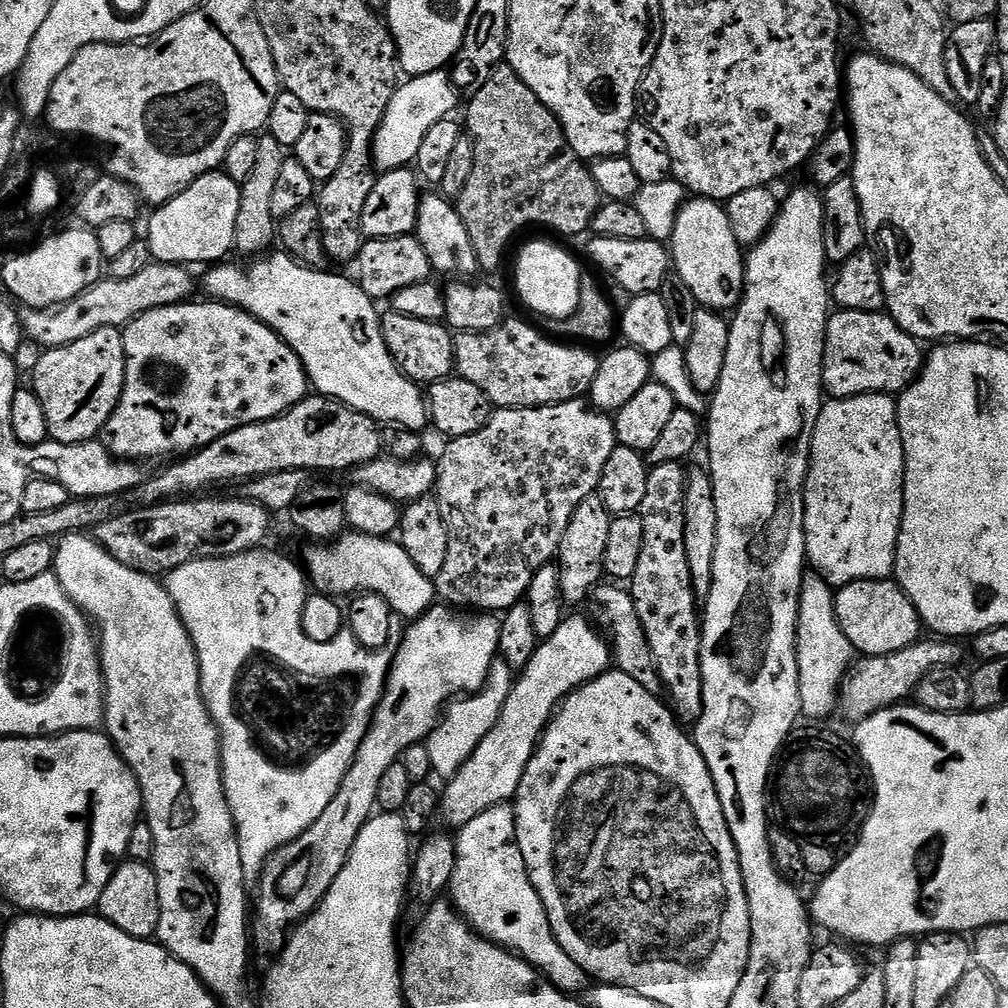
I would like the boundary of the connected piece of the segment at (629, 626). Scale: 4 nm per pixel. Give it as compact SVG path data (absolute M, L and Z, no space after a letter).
M602 582L588 595L586 612L597 629L610 641L615 667L634 678L634 682L638 682L638 686L647 692L659 693L662 688L660 675L656 672L654 654L650 652L650 642L646 642L646 630L642 630L631 591L616 582Z

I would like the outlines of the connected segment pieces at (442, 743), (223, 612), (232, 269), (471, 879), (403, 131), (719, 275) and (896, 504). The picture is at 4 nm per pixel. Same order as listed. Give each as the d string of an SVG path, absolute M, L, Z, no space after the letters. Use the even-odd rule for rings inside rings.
M503 662L492 665L488 682L479 692L467 698L457 698L447 705L440 717L436 729L428 735L426 741L432 759L432 770L437 777L451 778L455 772L474 754L478 742L494 730L494 722L498 722L498 714L502 714L502 706L506 706L506 698L510 698L510 690L514 683L514 671Z
M259 547L259 548L256 548L256 549L255 549L255 550L253 550L253 551L252 551L252 552L243 552L243 553L242 553L242 554L234 554L234 555L233 555L233 556L215 556L215 557L214 557L214 558L210 558L210 559L209 559L209 560L191 560L191 561L190 561L190 562L186 562L186 563L185 563L185 564L183 564L183 565L182 565L182 566L178 566L178 567L177 567L177 568L175 568L175 570L174 570L174 571L172 571L172 572L170 572L170 573L167 573L167 576L166 576L166 587L167 587L167 589L168 589L168 593L169 593L169 594L170 594L170 598L171 598L171 599L172 599L172 601L173 601L173 602L174 602L174 606L175 606L175 607L176 607L176 609L177 609L177 610L178 610L178 614L179 614L179 615L180 615L180 617L181 617L181 618L182 618L182 622L183 622L183 623L184 623L184 625L185 625L185 626L186 626L186 630L187 630L187 631L188 631L188 633L189 633L189 634L190 634L190 638L191 638L191 639L192 639L192 641L193 641L193 642L194 642L194 650L195 650L195 651L196 651L196 657L197 657L197 658L198 658L198 662L199 662L199 663L200 663L200 693L201 693L201 694L203 694L203 695L204 695L204 705L206 705L206 707L208 707L208 712L209 712L209 714L211 714L211 715L212 715L212 720L213 720L213 721L214 721L214 723L216 723L216 728L217 728L217 730L218 730L218 731L219 731L219 732L220 732L220 766L221 766L221 768L223 768L223 769L224 769L224 793L225 793L225 794L226 794L226 798L227 798L227 799L228 799L228 805L229 805L229 806L230 806L230 810L231 810L231 811L232 811L232 817L233 817L233 818L234 818L234 822L235 822L235 823L236 823L236 837L237 837L237 838L238 838L238 842L239 842L239 843L240 843L240 853L241 853L241 854L242 854L242 870L243 870L243 871L244 871L244 878L245 878L245 881L248 881L248 882L252 882L252 881L255 881L255 880L256 880L256 879L257 879L257 877L259 877L259 875L260 875L260 872L261 872L261 871L262 871L262 869L264 869L264 861L265 861L265 860L267 860L267 859L268 859L268 857L269 857L269 856L271 856L271 855L272 855L272 853L274 853L274 852L277 852L277 850L279 850L279 848L281 848L281 847L282 847L282 846L286 846L286 845L287 845L287 844L288 844L288 843L290 843L290 842L291 842L291 841L292 841L292 840L296 840L296 839L297 839L297 838L299 838L299 836L300 836L300 835L301 835L301 834L303 834L303 833L304 833L304 832L305 832L305 830L306 830L306 829L307 829L307 828L309 828L309 827L310 827L310 826L314 826L314 822L318 822L318 818L322 818L322 814L323 814L323 813L324 813L324 811L325 811L325 810L326 810L326 806L330 806L330 798L334 798L334 794L338 794L338 790L339 790L339 789L340 789L340 787L341 787L341 786L342 786L342 778L346 778L346 770L350 770L350 766L351 766L351 765L352 765L352 763L353 763L353 762L354 762L354 758L355 758L355 757L356 757L356 755L357 755L357 754L358 754L358 746L359 746L359 745L360 745L360 743L361 743L361 742L362 742L362 738L366 738L366 734L367 734L367 733L368 733L368 724L367 724L367 723L364 723L364 722L368 722L368 721L371 721L371 719L372 719L372 715L373 715L373 714L374 714L374 710L375 710L375 709L376 709L376 707L377 707L377 706L378 706L378 702L379 702L379 701L380 701L380 699L381 699L381 698L382 698L382 694L383 694L383 693L384 693L384 681L385 681L385 679L384 679L384 678L383 678L383 677L379 677L379 678L376 678L376 677L375 677L375 676L374 676L374 670L373 670L373 668L372 668L372 667L371 667L371 666L370 666L370 665L368 665L368 662L367 662L367 660L366 660L366 659L365 659L365 658L364 658L364 657L363 657L363 655L364 655L364 656L365 656L365 654L366 654L366 649L365 649L365 648L364 648L364 647L363 647L363 646L362 646L362 645L361 645L361 644L360 644L360 643L359 643L359 642L357 642L357 641L356 641L356 639L354 639L354 637L353 637L353 636L352 636L352 633L351 633L351 632L349 632L349 631L347 631L347 630L345 630L345 631L342 631L342 632L340 632L340 633L339 633L339 634L338 634L338 638L334 638L334 642L310 642L310 638L306 638L306 634L305 634L305 633L304 633L304 631L303 631L303 630L302 630L302 606L303 606L303 605L304 605L304 603L305 603L305 602L306 602L306 598L307 598L307 597L308 597L308 595L309 595L309 593L308 593L308 592L307 592L307 591L306 591L306 589L304 589L304 580L305 580L305 584L306 584L306 572L305 572L305 569L304 569L304 568L303 568L303 567L301 567L301 565L300 565L300 568L299 568L299 566L298 566L298 565L296 565L296 564L295 564L295 562L294 562L294 561L292 561L292 560L291 560L291 558L290 558L290 557L288 557L288 556L283 556L283 554L282 554L282 553L280 553L280 552L264 552L264 551L265 551L265 549L264 549L264 548L263 548L263 547ZM260 650L267 650L267 652L273 652L273 653L274 653L274 655L276 655L276 656L280 656L280 660L288 660L288 664L292 664L292 665L294 665L294 666L295 666L295 667L296 667L296 668L304 668L304 672L320 672L320 676L332 676L332 672L340 672L340 673L342 673L342 674L343 674L343 676L344 676L344 677L345 677L345 678L350 678L350 677L351 677L351 676L353 676L353 674L355 674L355 673L356 673L356 672L361 672L361 673L362 673L362 674L363 674L363 675L364 675L364 689L362 689L362 695L361 695L361 696L360 696L360 700L359 700L359 702L358 702L358 710L359 710L359 711L360 711L360 714L359 714L359 719L360 719L360 720L361 720L361 721L363 721L363 720L364 720L364 722L357 722L357 723L354 723L354 724L351 724L351 726L350 726L350 727L349 727L349 728L348 728L348 732L344 732L344 736L340 736L340 744L336 744L336 748L332 748L332 752L328 752L328 756L320 756L320 760L316 760L316 762L312 762L312 764L306 764L306 766L304 766L304 768L302 768L302 772L298 772L298 773L295 773L295 774L289 774L289 773L281 773L281 772L275 772L275 770L273 770L273 768L271 768L271 767L270 767L270 766L269 766L269 765L268 765L268 760L266 760L266 762L264 762L264 760L260 760L260 756L258 756L258 754L256 754L256 751L254 751L254 750L253 750L253 749L251 749L251 748L250 748L250 745L248 745L248 732L246 732L246 730L244 730L244 726L242 726L242 724L240 724L240 723L239 723L239 722L238 722L238 710L236 710L236 708L234 708L234 706L232 706L232 703L230 703L230 701L229 701L229 695L230 695L230 689L231 689L231 685L232 685L232 680L233 680L233 675L234 675L234 673L236 673L236 669L237 669L237 667L238 667L238 666L240 666L240 665L241 665L241 661L244 661L244 658L245 658L245 657L249 657L249 656L250 656L250 654L254 654L254 653L255 653L255 652L256 652L256 651L260 651Z
M283 250L253 259L245 263L248 264L245 268L240 264L228 263L220 262L209 267L204 280L202 276L202 288L212 295L209 297L213 301L235 304L273 328L280 339L298 353L308 375L308 383L319 395L338 400L347 408L358 410L384 426L399 426L419 433L425 431L424 427L429 427L425 393L421 385L410 379L394 362L384 341L381 313L376 313L377 305L360 289L355 279L335 276L332 270L306 268Z
M511 803L499 804L486 810L486 814L478 814L478 818L474 818L459 829L455 842L456 865L450 885L450 900L457 913L463 916L485 940L499 944L500 947L522 957L527 964L534 965L555 988L569 994L587 993L590 988L588 973L582 970L582 966L578 966L578 962L574 962L574 958L570 958L570 954L566 954L566 950L562 950L562 946L554 938L554 930L542 906L542 898L538 898L538 890L534 890L530 882L522 850L518 850L516 841L515 807Z
M441 70L405 79L397 87L394 98L390 98L386 118L382 118L376 131L372 143L375 167L385 173L395 168L415 165L418 149L422 147L422 138L426 138L426 134L437 122L447 120L455 113L452 111L456 108L456 96L458 97L458 89L447 71Z
M688 198L680 208L674 222L670 241L670 260L675 275L690 286L697 305L711 308L713 312L728 314L744 297L745 249L730 230L730 218L725 205L715 200Z
M875 392L865 396L851 396L845 400L829 399L821 407L818 422L812 435L812 456L808 459L808 477L804 483L804 541L806 542L806 560L814 567L815 575L820 576L833 589L846 586L859 580L886 580L896 570L896 547L900 523L904 513L904 451L902 450L902 434L898 430L896 417L896 400L891 395Z

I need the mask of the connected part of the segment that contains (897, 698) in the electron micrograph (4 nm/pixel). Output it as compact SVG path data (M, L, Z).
M921 638L916 643L906 646L906 650L898 650L894 654L882 654L881 656L866 656L857 659L849 668L843 684L840 686L838 697L839 707L844 708L846 715L852 722L865 720L875 712L883 708L899 705L913 695L916 687L935 668L957 667L963 658L964 652L959 648L957 641L952 638Z

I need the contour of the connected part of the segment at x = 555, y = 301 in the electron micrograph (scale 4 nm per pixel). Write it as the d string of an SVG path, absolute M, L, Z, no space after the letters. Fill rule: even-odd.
M532 240L516 260L516 292L530 311L559 322L578 308L581 275L579 262L566 249L548 240Z

